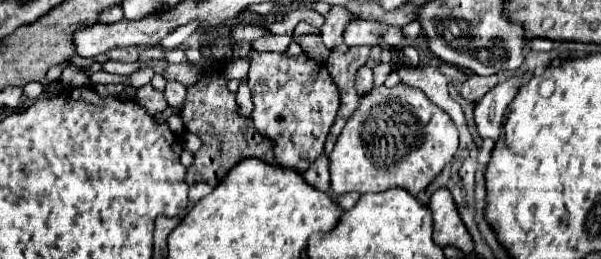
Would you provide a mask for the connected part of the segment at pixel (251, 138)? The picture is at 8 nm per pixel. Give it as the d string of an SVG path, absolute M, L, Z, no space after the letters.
M213 67L205 71L199 83L187 87L181 119L183 119L185 129L189 133L195 133L201 139L201 147L195 155L195 161L187 169L189 185L205 181L211 187L215 187L219 181L223 181L223 177L229 173L231 167L235 167L239 161L247 157L273 163L273 143L261 137L249 119L243 119L237 115L235 95L227 91L227 81L222 77L221 72Z

